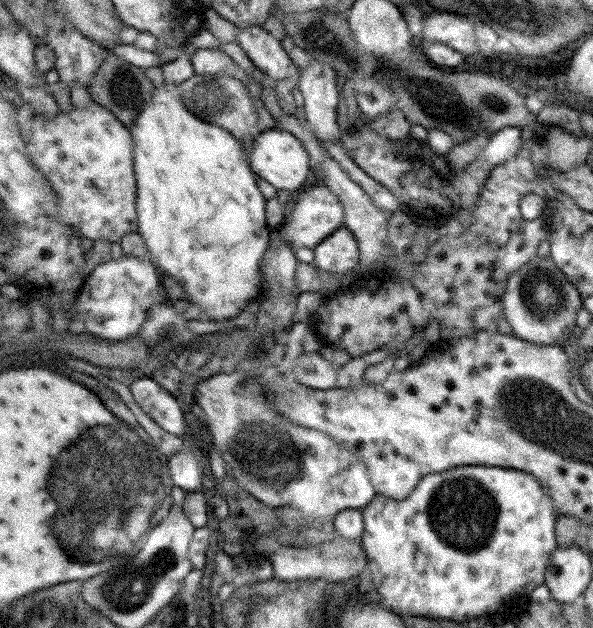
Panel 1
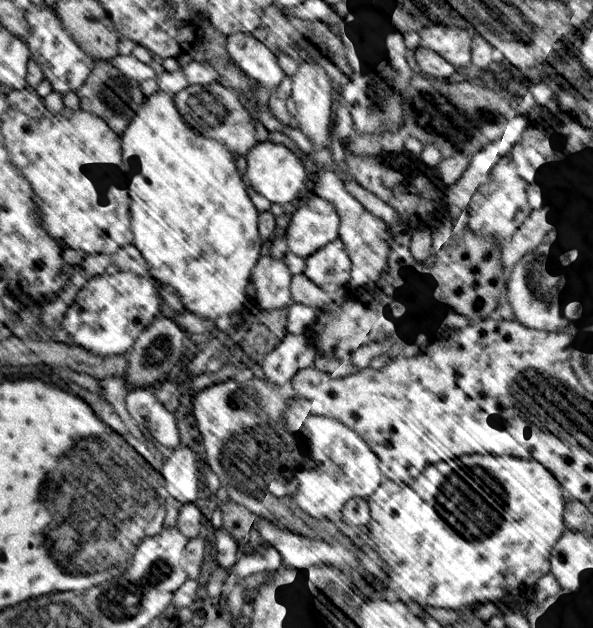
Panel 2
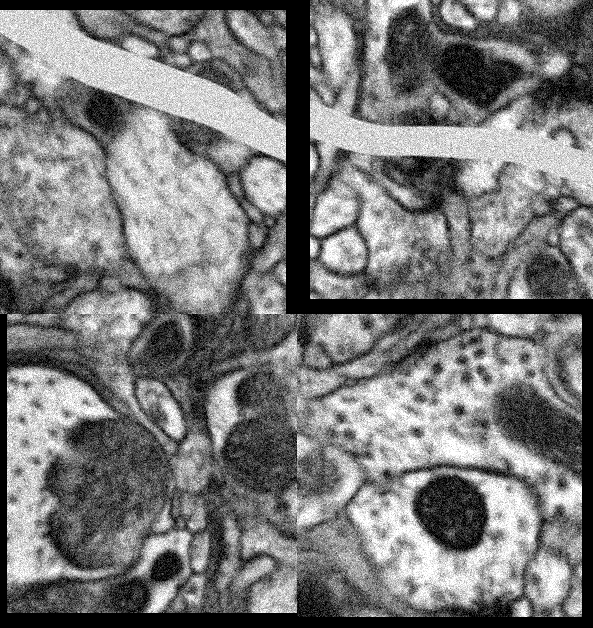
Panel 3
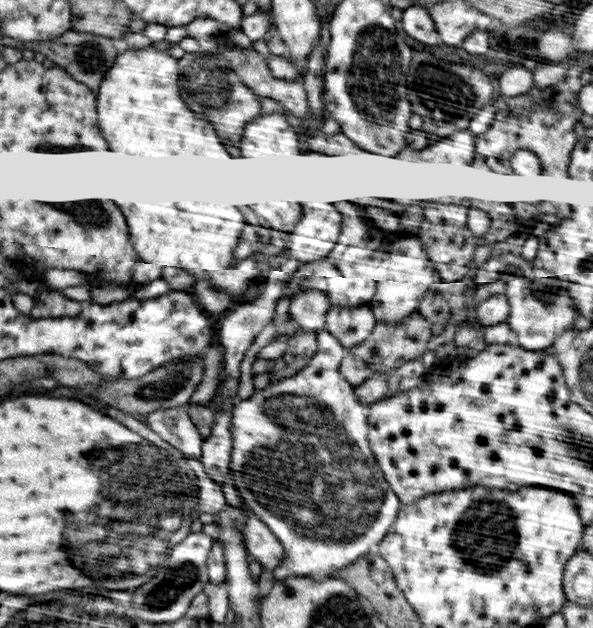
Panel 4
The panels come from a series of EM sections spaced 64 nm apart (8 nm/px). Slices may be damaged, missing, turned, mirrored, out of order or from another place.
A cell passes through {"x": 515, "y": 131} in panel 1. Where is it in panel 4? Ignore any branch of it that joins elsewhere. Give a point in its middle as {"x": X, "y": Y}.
{"x": 454, "y": 154}

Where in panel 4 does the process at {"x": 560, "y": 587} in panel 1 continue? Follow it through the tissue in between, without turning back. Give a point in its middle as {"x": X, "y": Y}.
{"x": 586, "y": 580}

